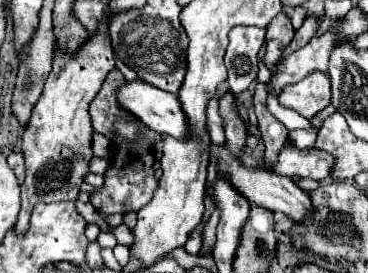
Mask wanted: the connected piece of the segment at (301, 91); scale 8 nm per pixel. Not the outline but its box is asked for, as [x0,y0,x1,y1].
[279,73,331,119]

